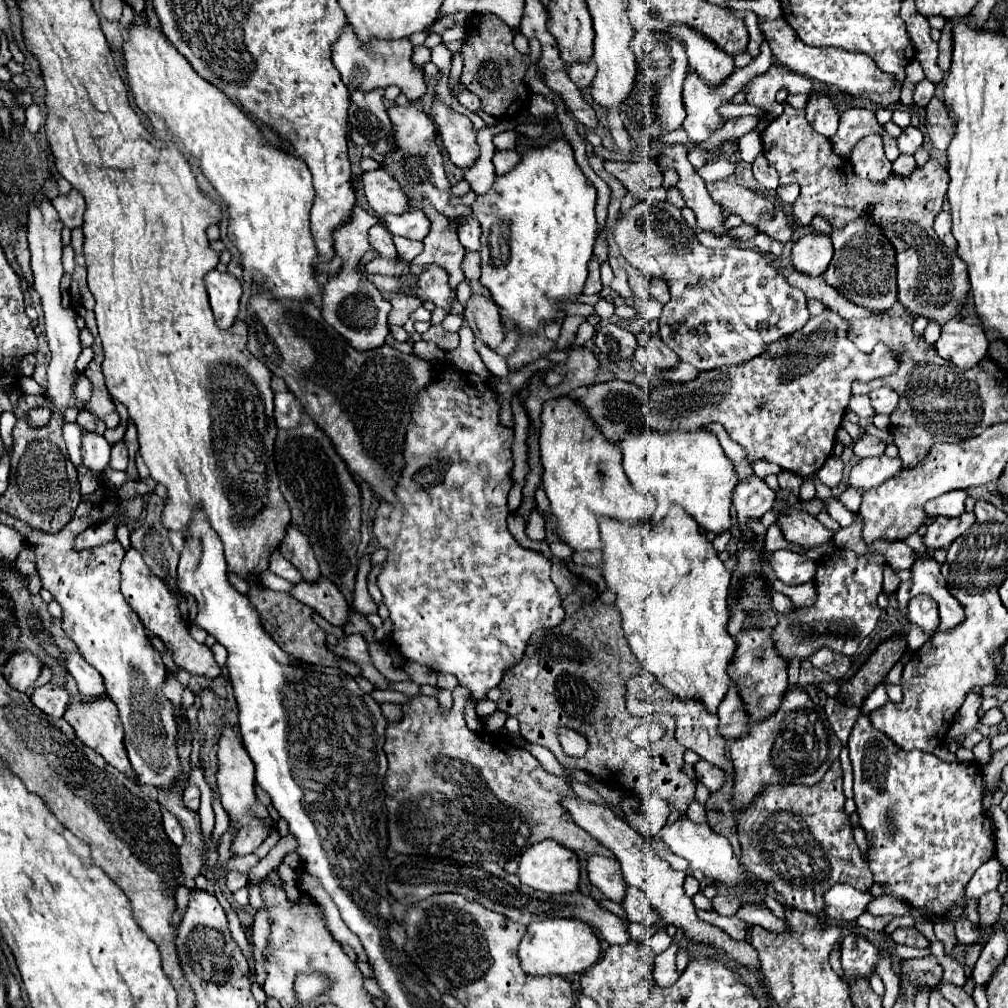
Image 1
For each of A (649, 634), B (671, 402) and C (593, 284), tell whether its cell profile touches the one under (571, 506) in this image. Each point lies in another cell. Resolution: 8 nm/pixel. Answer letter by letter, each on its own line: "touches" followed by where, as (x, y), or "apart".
A: touches (619, 520)
B: touches (596, 423)
C: apart

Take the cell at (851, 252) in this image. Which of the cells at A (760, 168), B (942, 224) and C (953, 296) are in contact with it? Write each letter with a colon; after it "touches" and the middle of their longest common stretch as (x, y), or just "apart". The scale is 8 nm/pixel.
A: apart
B: apart
C: touches (885, 238)

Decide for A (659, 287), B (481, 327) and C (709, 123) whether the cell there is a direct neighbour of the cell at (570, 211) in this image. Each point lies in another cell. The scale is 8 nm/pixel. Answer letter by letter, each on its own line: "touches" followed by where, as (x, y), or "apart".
A: apart
B: touches (496, 305)
C: apart

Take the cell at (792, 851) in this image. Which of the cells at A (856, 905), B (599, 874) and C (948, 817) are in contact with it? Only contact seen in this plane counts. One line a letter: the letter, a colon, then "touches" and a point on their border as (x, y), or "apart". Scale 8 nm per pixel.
A: touches (835, 885)
B: apart
C: touches (869, 868)

